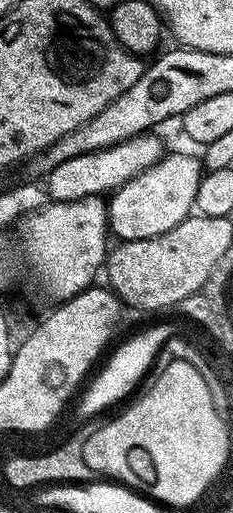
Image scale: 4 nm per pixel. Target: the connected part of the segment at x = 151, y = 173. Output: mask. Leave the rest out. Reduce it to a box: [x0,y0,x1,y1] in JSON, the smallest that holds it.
[107,152,202,241]

